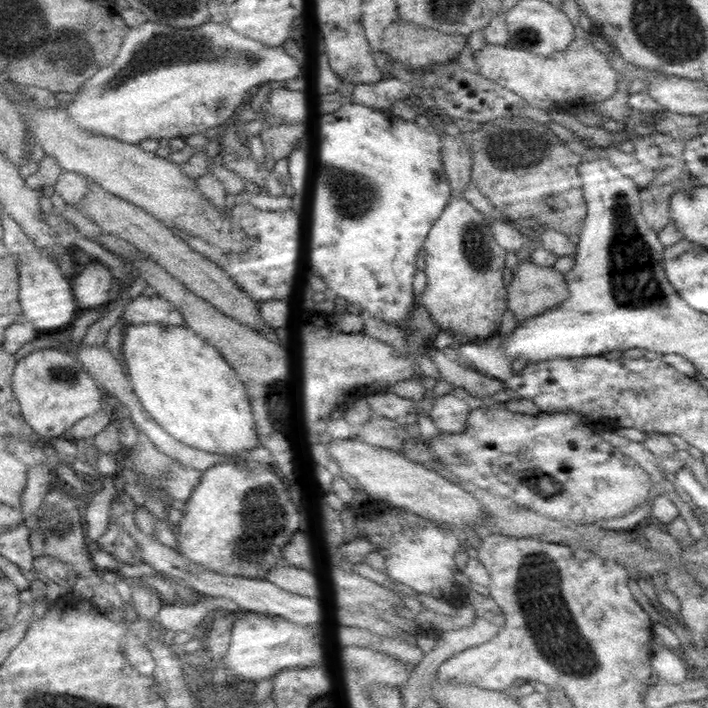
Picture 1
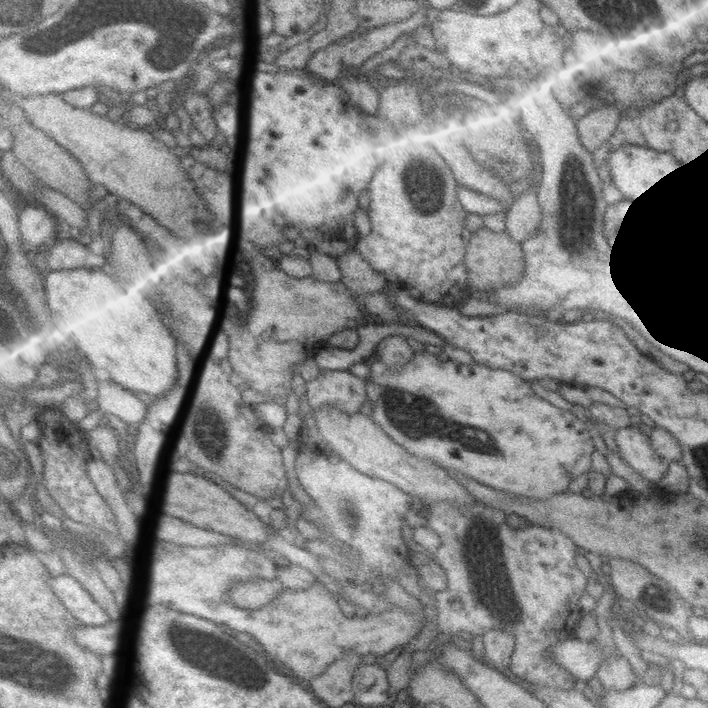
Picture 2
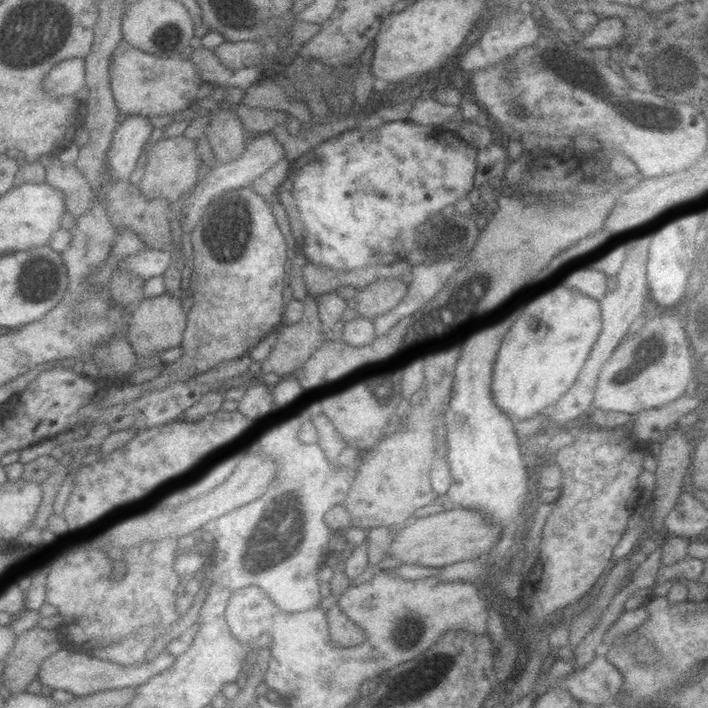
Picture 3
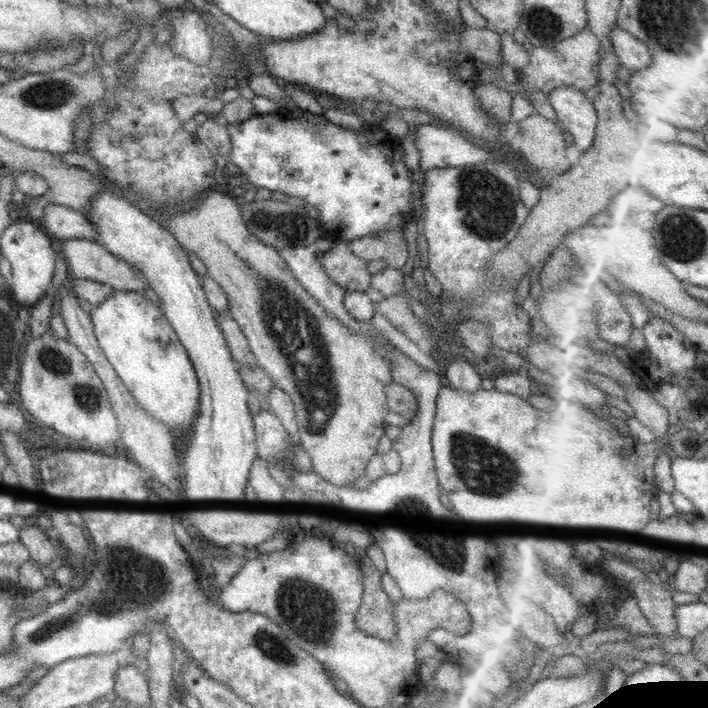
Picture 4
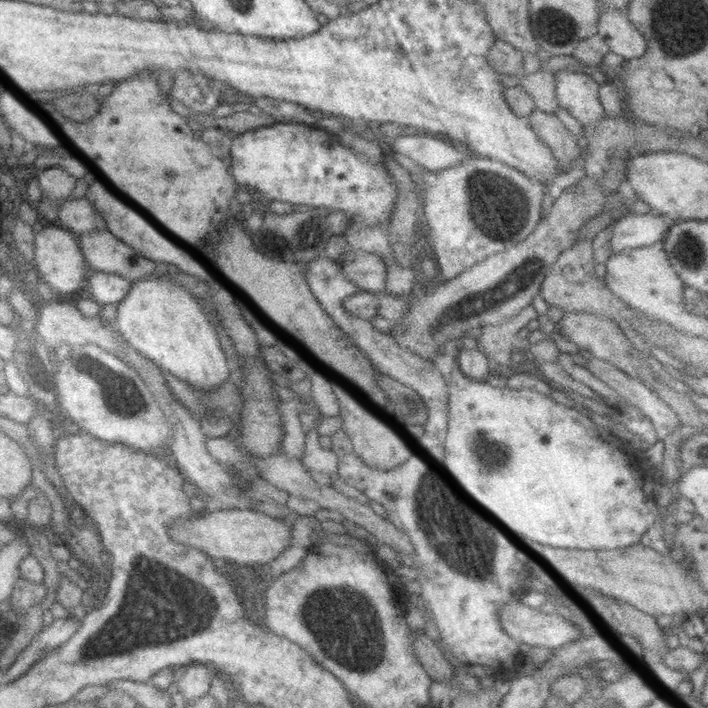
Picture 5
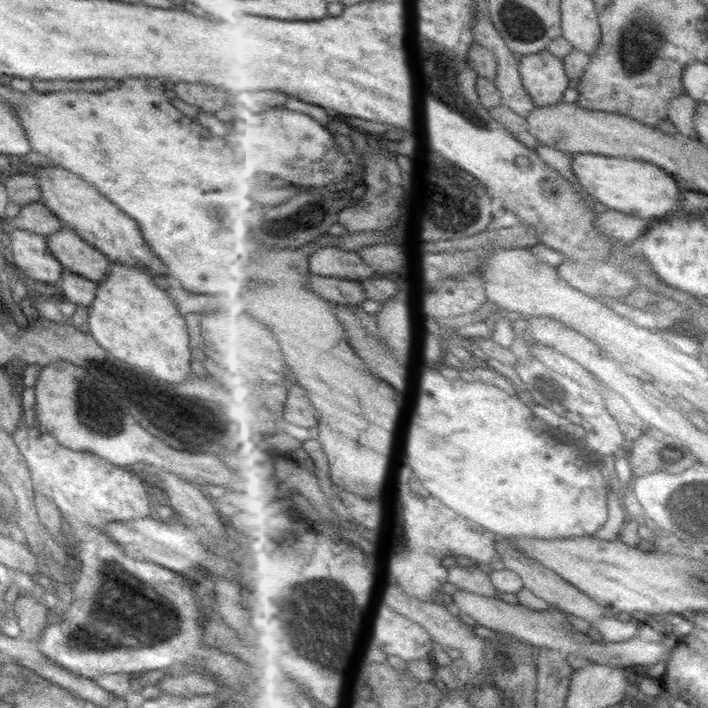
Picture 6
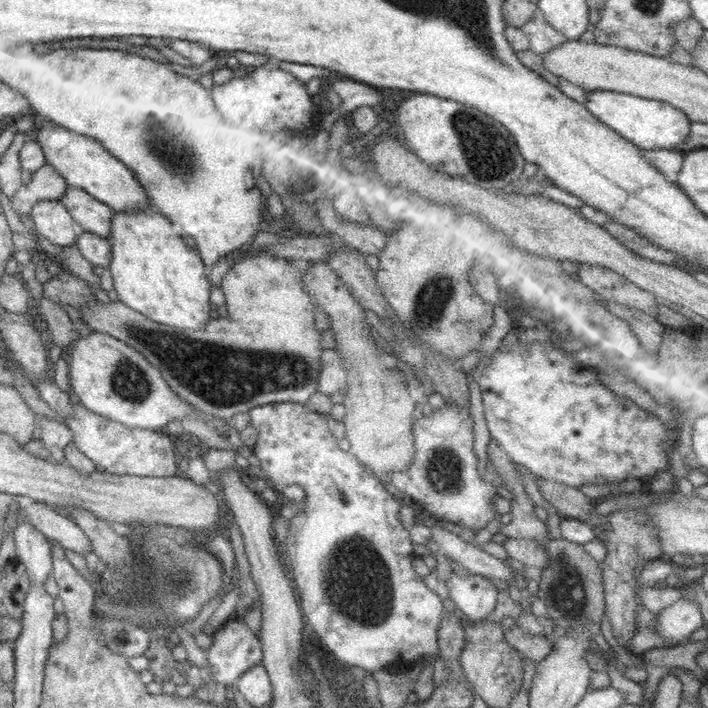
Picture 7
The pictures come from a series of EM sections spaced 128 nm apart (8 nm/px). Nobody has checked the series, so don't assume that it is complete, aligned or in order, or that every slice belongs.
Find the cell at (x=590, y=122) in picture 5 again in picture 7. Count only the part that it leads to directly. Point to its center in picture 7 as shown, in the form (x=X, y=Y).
(x=565, y=8)

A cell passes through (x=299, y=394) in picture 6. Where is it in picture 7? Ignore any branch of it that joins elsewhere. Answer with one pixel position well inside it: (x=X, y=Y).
(x=333, y=377)

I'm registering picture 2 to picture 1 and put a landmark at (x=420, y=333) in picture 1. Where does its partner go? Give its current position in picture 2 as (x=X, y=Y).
(x=369, y=286)

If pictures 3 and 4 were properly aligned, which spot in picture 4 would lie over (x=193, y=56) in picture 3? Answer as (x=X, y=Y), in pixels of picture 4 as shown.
(x=518, y=41)

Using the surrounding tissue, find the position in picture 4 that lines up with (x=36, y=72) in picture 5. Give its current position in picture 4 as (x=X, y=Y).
(x=33, y=46)

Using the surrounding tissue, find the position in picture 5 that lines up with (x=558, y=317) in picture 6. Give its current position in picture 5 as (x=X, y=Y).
(x=597, y=320)

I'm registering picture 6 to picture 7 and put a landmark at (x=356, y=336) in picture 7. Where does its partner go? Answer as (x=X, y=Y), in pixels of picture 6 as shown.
(x=339, y=376)

